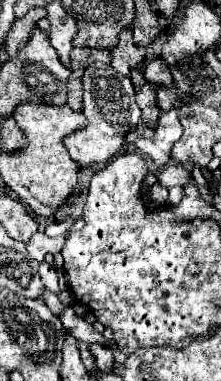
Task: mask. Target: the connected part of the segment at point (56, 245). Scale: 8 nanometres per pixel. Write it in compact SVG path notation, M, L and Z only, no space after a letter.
M36 232L34 238L30 238L30 242L26 244L26 248L28 248L28 254L40 262L48 252L60 253L65 241L65 236L49 237L45 233Z

